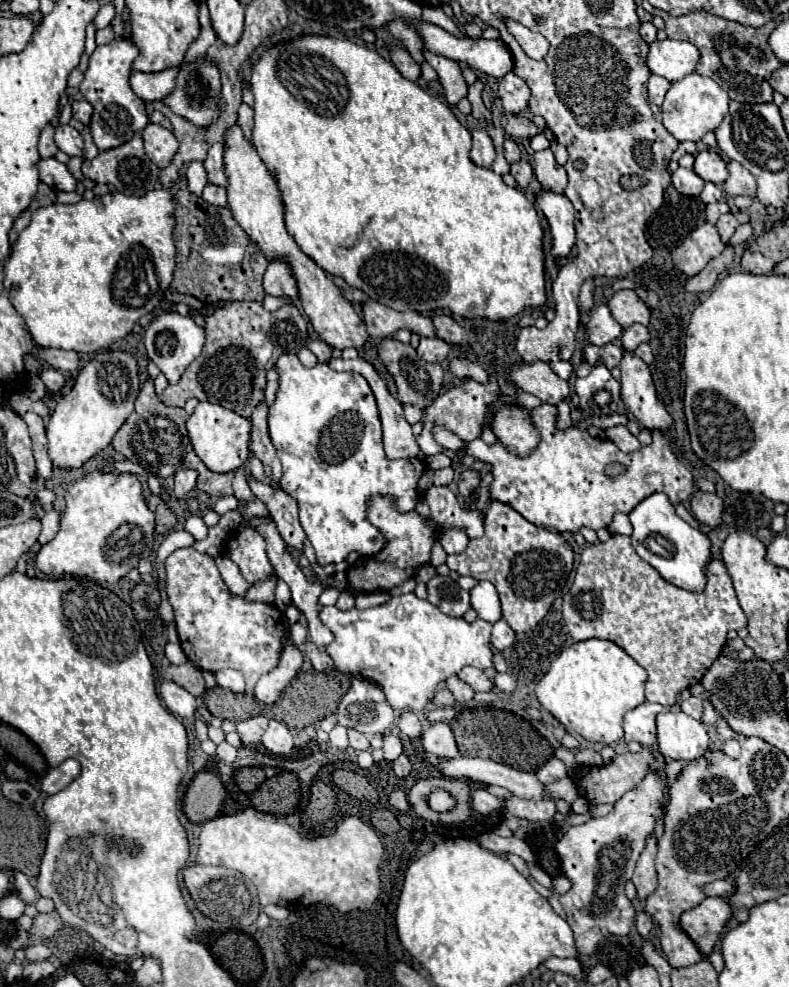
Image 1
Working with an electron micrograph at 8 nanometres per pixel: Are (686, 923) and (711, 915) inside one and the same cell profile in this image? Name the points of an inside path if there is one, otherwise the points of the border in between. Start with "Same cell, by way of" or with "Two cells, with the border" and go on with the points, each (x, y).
Same cell, by way of (698, 918)

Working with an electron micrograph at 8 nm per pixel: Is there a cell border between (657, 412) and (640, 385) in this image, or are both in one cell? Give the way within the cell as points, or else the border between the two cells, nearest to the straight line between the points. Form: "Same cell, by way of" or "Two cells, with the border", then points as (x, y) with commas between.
Same cell, by way of (649, 403)

